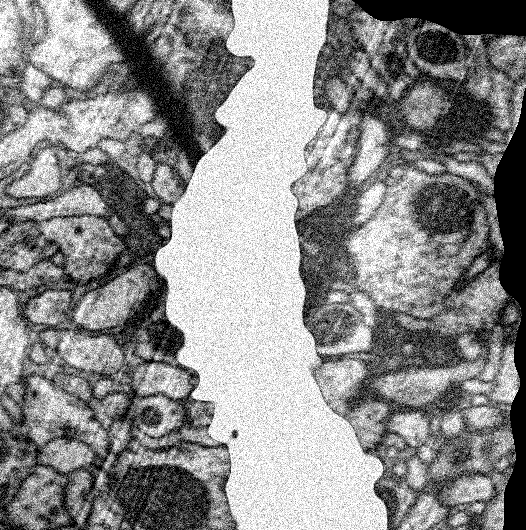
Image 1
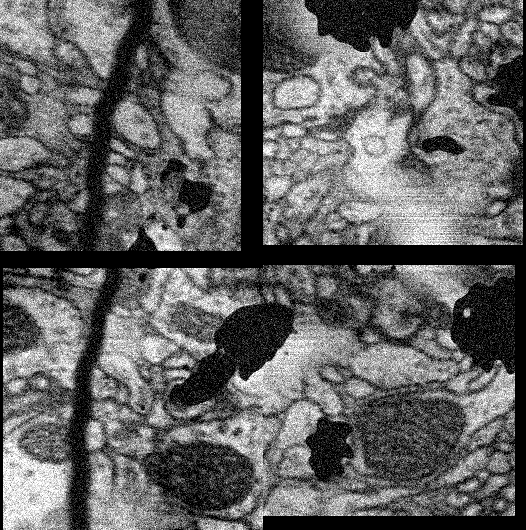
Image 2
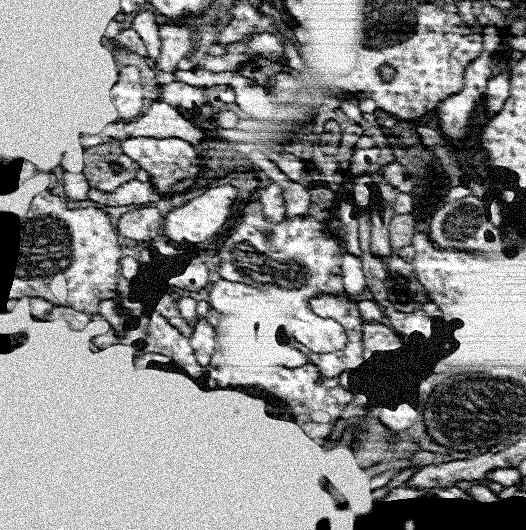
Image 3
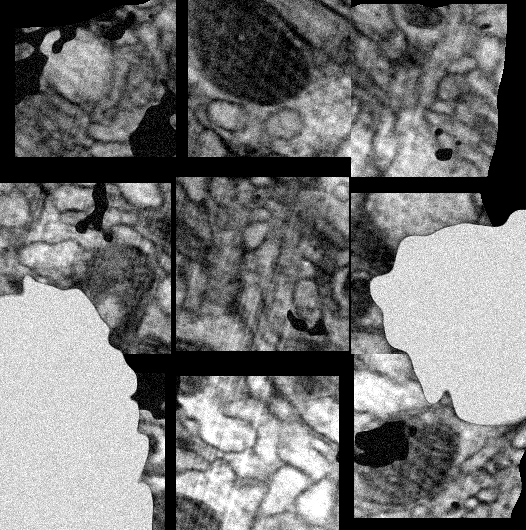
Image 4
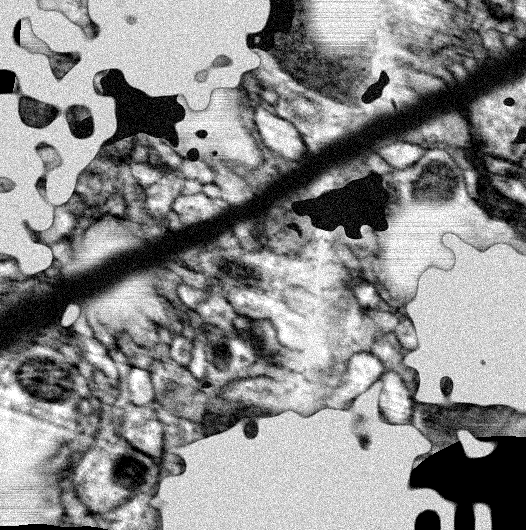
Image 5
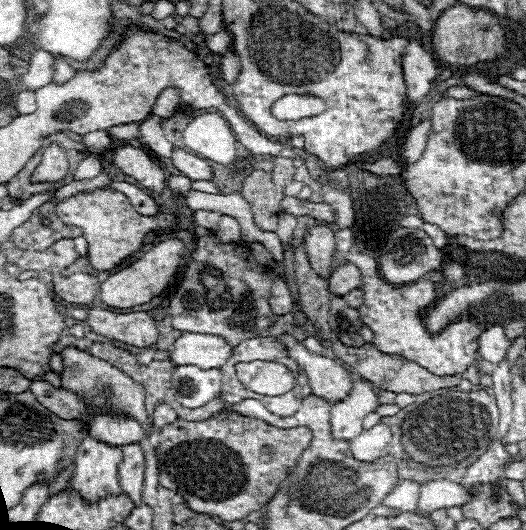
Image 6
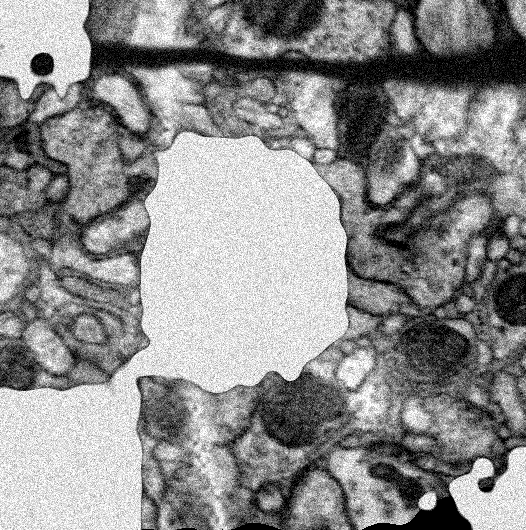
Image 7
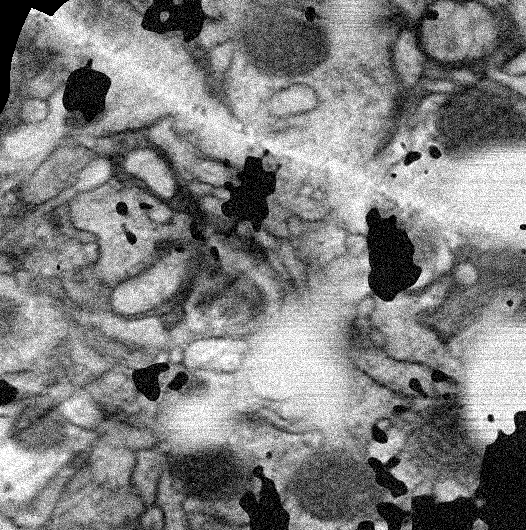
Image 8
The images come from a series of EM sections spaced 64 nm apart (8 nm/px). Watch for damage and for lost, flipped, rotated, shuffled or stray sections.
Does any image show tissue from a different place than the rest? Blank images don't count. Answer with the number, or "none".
none

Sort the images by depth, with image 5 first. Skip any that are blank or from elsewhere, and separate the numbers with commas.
5, 2, 4, 3, 1, 6, 8, 7

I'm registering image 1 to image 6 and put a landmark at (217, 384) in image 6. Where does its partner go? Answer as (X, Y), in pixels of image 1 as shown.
(181, 412)

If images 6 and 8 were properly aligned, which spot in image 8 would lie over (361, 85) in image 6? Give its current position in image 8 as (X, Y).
(349, 79)

